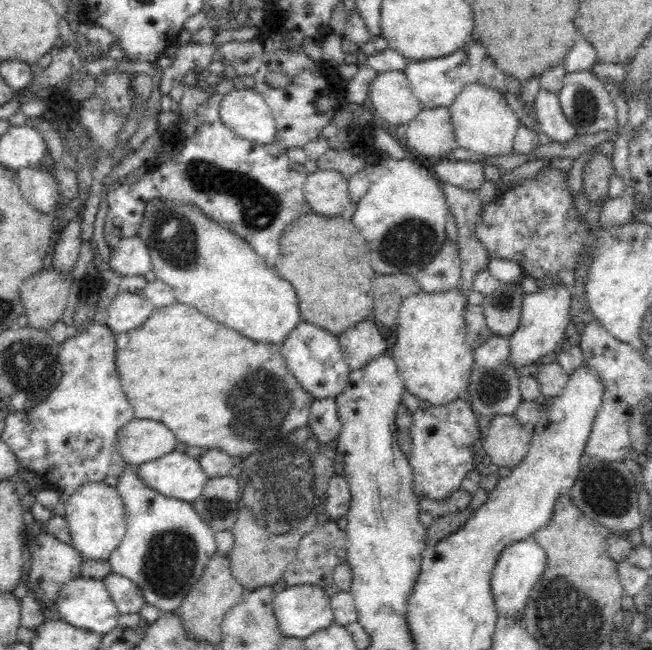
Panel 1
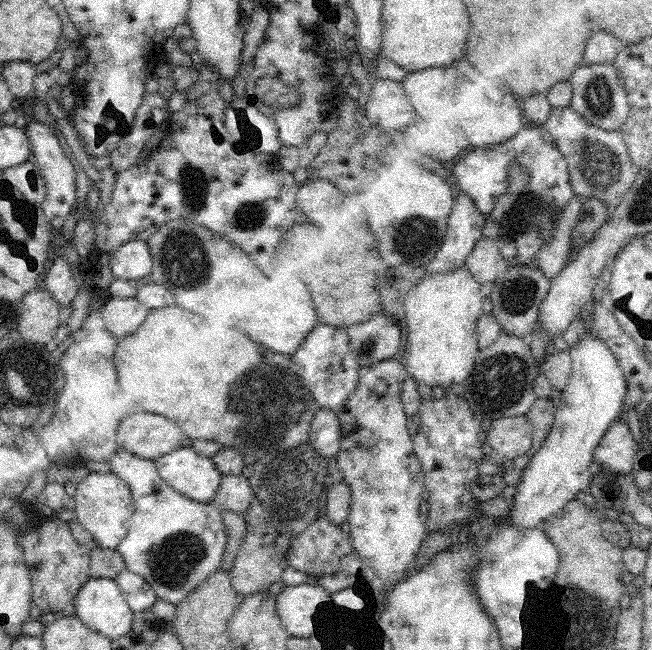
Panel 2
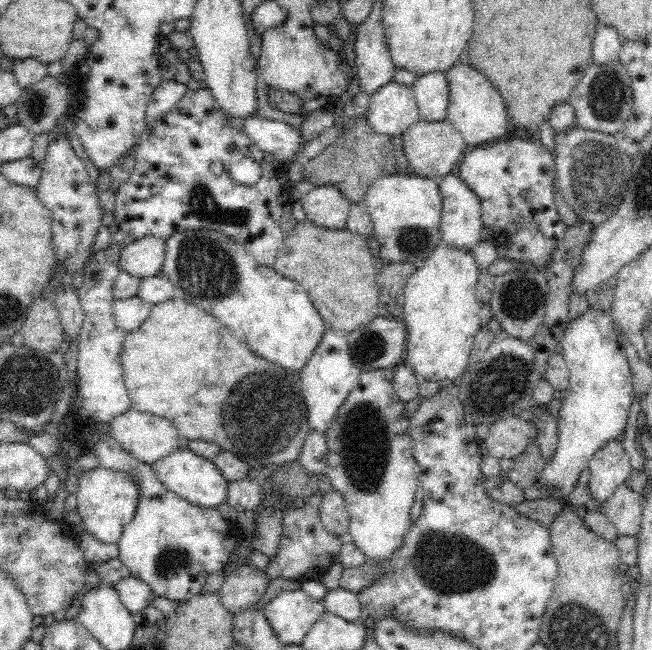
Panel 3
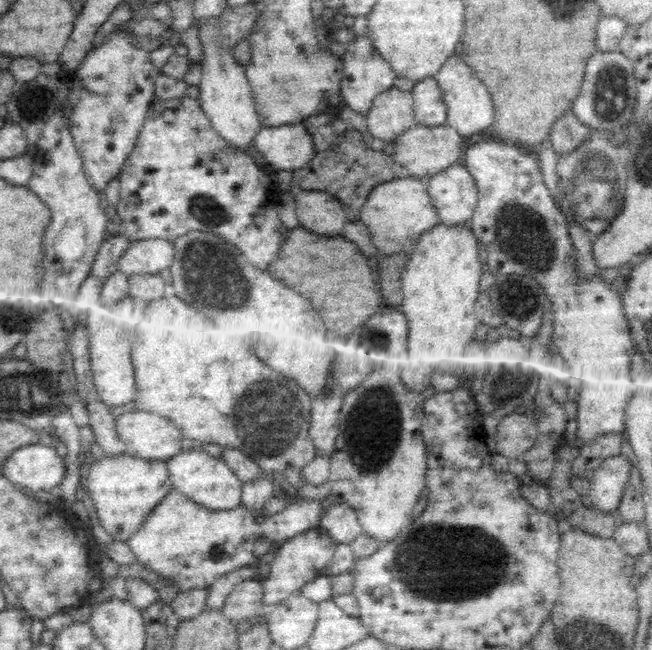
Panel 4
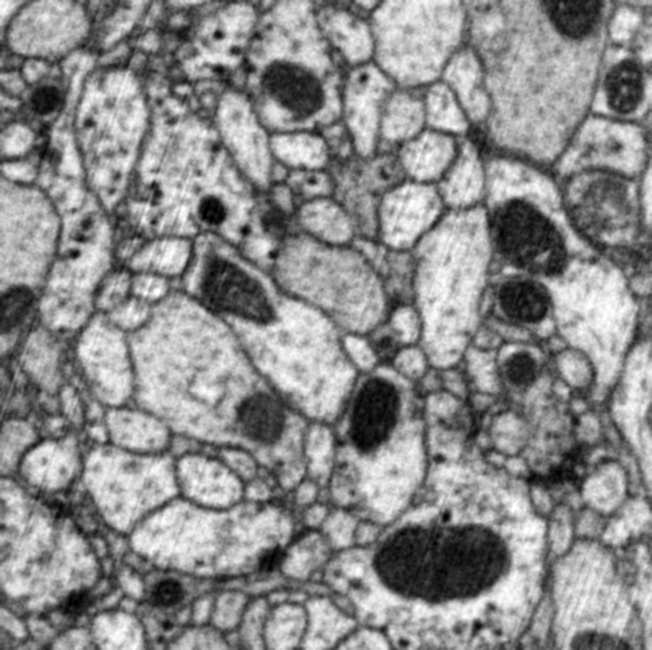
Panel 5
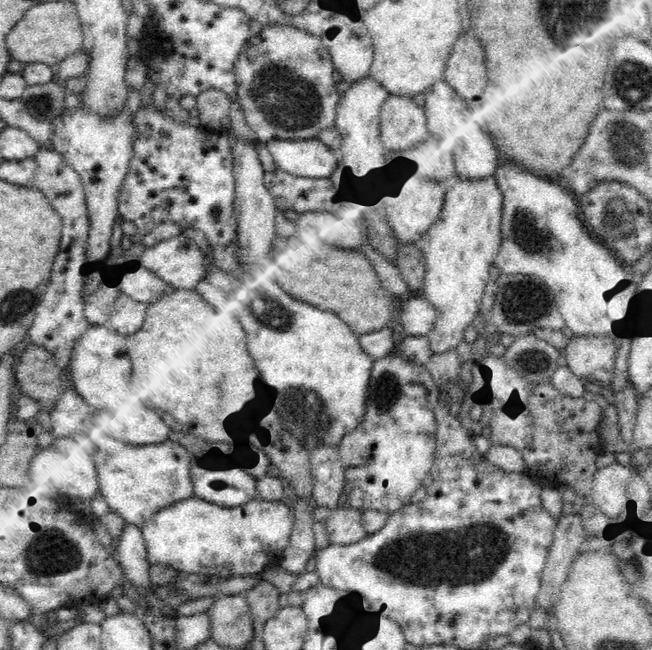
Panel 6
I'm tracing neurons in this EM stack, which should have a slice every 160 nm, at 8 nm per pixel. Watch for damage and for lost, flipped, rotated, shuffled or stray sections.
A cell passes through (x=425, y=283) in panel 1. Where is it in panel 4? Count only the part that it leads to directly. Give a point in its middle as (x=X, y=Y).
(x=454, y=192)

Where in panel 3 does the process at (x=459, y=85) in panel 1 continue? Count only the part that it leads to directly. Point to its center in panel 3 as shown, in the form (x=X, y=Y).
(x=431, y=91)

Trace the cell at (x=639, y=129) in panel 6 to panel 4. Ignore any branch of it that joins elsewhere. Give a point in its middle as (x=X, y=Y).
(x=567, y=133)

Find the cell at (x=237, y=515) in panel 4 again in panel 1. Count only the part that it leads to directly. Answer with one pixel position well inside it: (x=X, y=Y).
(x=167, y=547)

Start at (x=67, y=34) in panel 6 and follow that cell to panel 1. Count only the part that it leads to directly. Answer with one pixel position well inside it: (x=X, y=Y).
(x=22, y=26)

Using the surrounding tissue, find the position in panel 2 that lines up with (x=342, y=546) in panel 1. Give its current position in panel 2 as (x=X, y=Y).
(x=347, y=542)

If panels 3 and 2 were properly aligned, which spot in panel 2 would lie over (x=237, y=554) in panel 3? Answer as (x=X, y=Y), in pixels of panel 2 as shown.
(x=242, y=550)

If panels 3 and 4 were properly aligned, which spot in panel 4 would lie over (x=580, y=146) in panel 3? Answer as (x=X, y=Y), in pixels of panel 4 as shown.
(x=574, y=145)

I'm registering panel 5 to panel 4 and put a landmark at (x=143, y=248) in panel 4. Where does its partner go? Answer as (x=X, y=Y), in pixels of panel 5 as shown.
(x=149, y=249)

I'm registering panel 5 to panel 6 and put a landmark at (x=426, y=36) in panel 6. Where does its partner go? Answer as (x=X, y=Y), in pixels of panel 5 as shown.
(x=430, y=32)

